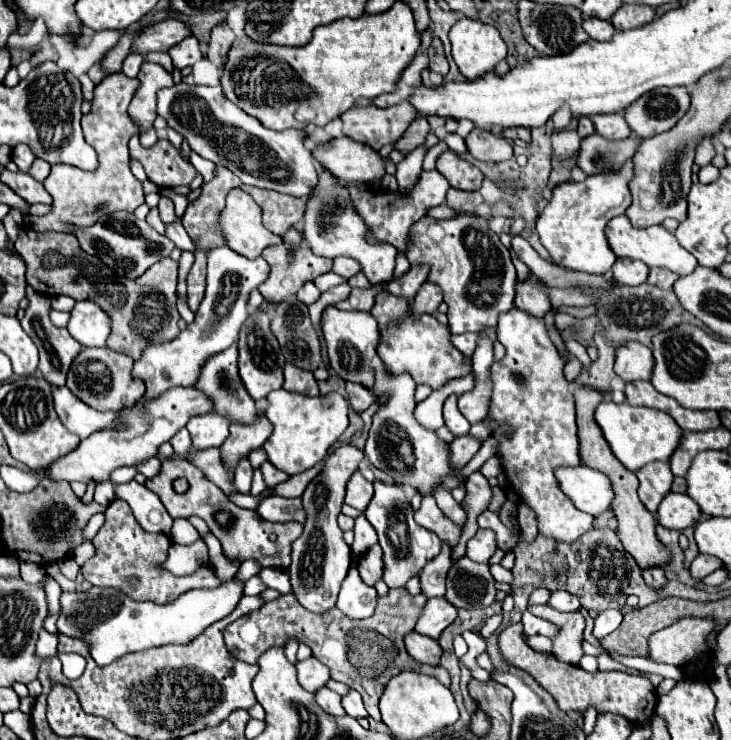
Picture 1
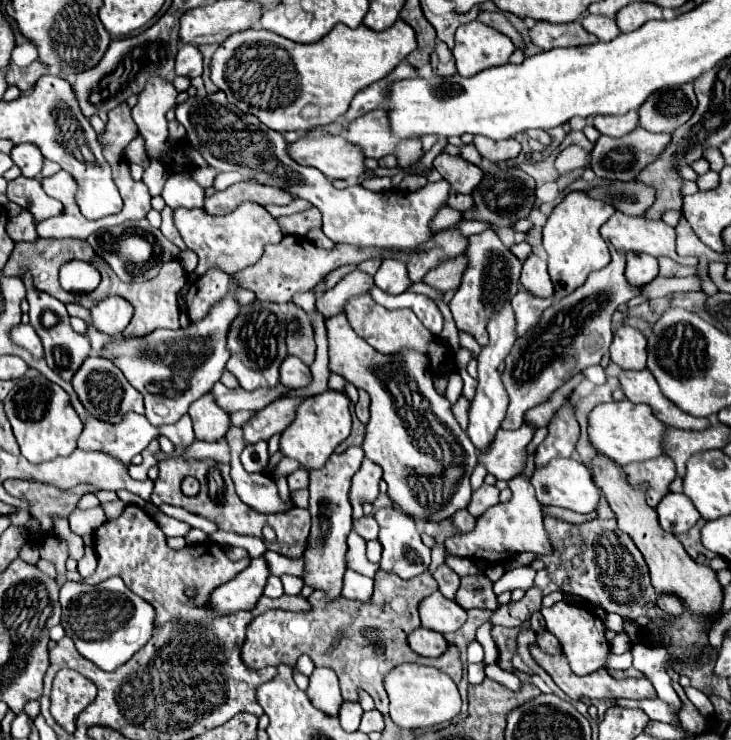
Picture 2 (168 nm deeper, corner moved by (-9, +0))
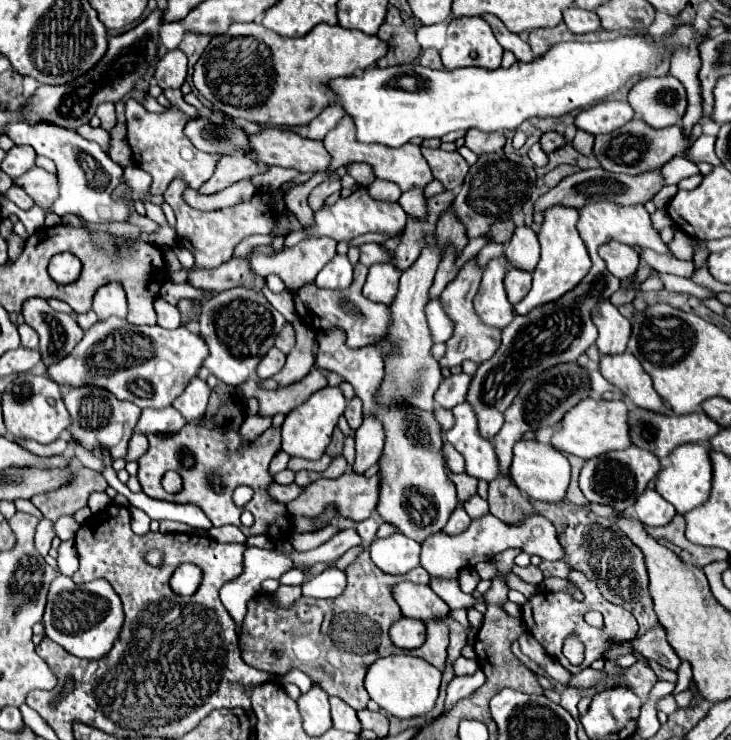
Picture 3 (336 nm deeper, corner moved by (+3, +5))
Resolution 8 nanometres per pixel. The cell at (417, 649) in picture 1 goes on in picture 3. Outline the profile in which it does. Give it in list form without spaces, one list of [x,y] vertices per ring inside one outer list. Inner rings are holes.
[[[402,616],[400,620],[396,620],[392,624],[390,638],[398,648],[406,648],[406,650],[420,648],[424,644],[424,640],[426,640],[426,626],[420,620]]]

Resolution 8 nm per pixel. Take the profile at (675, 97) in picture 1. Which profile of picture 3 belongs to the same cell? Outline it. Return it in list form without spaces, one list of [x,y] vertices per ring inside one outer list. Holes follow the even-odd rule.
[[[674,76],[644,78],[628,94],[636,116],[652,128],[674,126],[686,112],[686,92]]]

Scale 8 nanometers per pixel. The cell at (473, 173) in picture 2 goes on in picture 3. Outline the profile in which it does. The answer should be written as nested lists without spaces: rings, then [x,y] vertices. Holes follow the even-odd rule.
[[[422,148],[422,154],[426,162],[432,168],[432,174],[436,180],[442,182],[446,190],[454,190],[460,186],[468,174],[468,164],[458,152],[444,152],[434,148]]]

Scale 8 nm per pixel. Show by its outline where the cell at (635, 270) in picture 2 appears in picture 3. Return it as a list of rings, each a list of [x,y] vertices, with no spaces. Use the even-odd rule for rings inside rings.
[[[608,242],[598,248],[598,254],[606,262],[608,272],[612,272],[616,278],[628,278],[638,270],[640,256],[632,246],[620,242]]]

